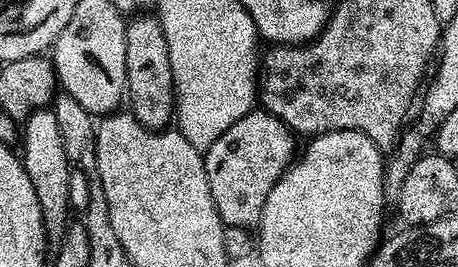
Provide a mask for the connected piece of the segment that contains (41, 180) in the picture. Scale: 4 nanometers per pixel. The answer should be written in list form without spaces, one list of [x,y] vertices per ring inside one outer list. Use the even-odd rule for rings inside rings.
[[[51,108],[36,110],[22,122],[22,161],[30,176],[30,184],[34,184],[34,192],[42,208],[44,233],[49,239],[63,238],[64,231],[70,225],[68,210],[73,209],[70,200],[70,184],[72,183],[73,167],[66,156],[66,144],[62,144],[62,132],[58,129],[58,116],[54,116]]]

